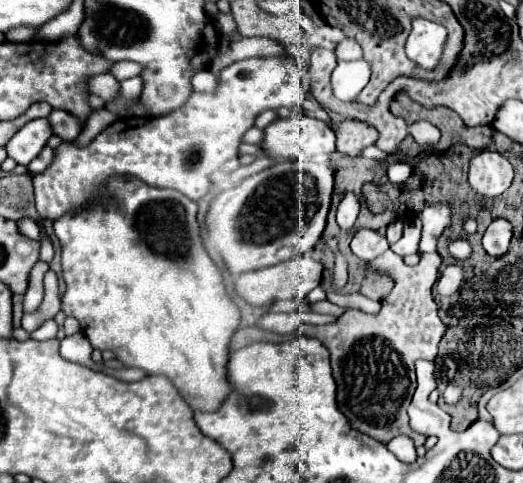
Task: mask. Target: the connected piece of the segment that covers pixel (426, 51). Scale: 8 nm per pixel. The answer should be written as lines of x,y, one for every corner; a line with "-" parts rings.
417,18
407,40
409,58
425,70
435,70
443,58
447,30
441,24

